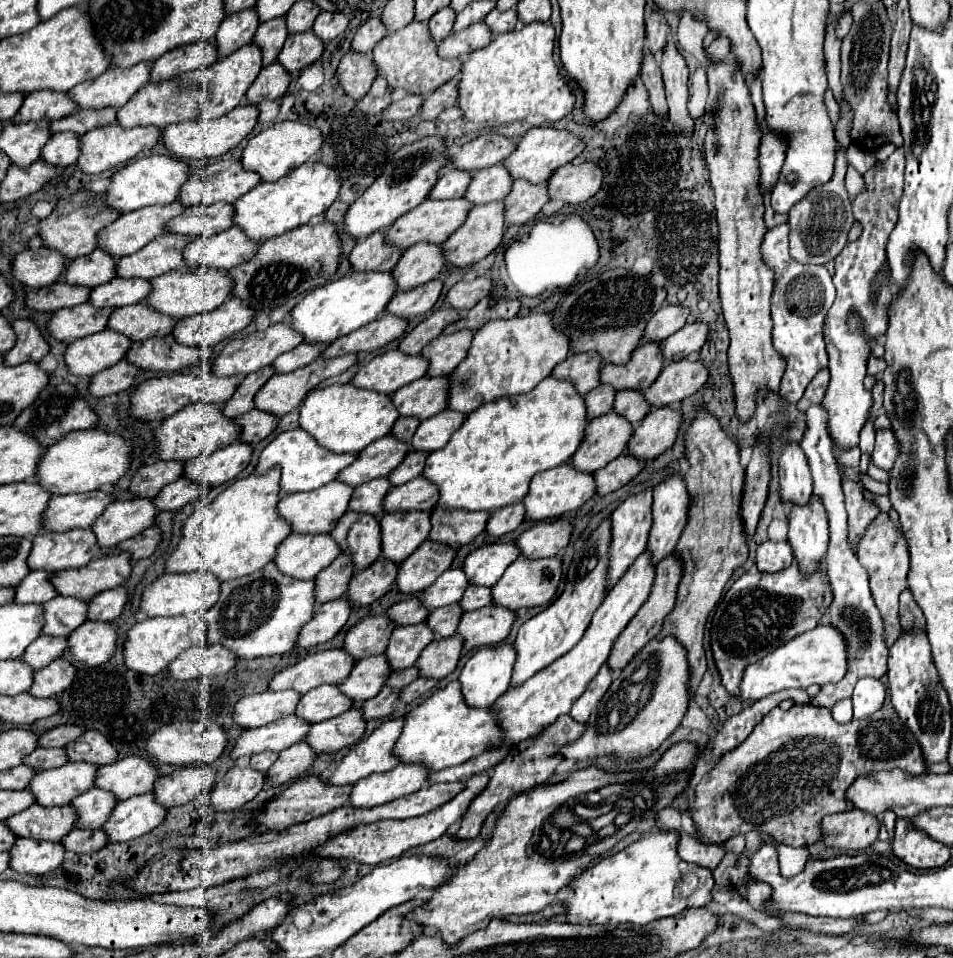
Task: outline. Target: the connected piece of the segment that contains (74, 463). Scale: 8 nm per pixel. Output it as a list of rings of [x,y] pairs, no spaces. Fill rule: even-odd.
[[[99,428],[69,432],[43,454],[37,466],[37,482],[51,494],[91,492],[101,486],[115,484],[119,478],[123,478],[131,466],[131,452],[133,444],[119,434],[111,434]]]

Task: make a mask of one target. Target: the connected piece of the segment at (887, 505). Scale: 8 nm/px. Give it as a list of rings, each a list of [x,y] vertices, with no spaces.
[[[861,484],[861,487],[863,488],[863,495],[865,496],[865,499],[868,502],[871,502],[875,504],[877,507],[879,507],[881,512],[885,512],[885,513],[889,512],[889,510],[892,507],[892,504],[888,496],[873,494],[872,492],[869,492],[869,490],[867,490],[863,486],[863,484]]]

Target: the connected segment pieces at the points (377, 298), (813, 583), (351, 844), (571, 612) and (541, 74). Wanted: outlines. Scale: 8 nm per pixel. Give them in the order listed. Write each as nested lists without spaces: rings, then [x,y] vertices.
[[[351,272],[309,292],[293,308],[291,326],[301,332],[307,342],[333,342],[379,318],[385,312],[389,300],[395,296],[395,292],[397,286],[391,272]]]
[[[797,564],[779,574],[747,572],[739,576],[715,606],[711,618],[711,650],[725,690],[731,696],[739,694],[739,682],[745,666],[761,660],[793,636],[813,630],[821,622],[829,604],[831,590],[823,580],[821,570],[807,580],[803,580]]]
[[[485,772],[479,776],[471,776],[467,780],[467,790],[463,790],[461,794],[457,794],[457,798],[435,808],[429,814],[423,814],[417,818],[407,818],[407,820],[379,820],[379,822],[355,826],[353,830],[345,830],[345,834],[337,834],[337,838],[329,838],[329,842],[325,842],[325,846],[317,846],[317,850],[311,850],[311,854],[319,854],[323,858],[341,858],[341,860],[349,860],[349,862],[363,862],[363,864],[379,864],[379,862],[399,858],[409,848],[427,844],[431,840],[437,840],[439,836],[443,836],[447,832],[447,828],[451,828],[465,814],[471,800],[487,786],[487,782],[489,782],[489,776]]]
[[[603,520],[601,526],[591,534],[587,544],[575,552],[573,562],[569,566],[565,590],[559,594],[559,598],[541,614],[527,620],[517,634],[517,640],[513,642],[513,648],[517,652],[517,660],[513,666],[511,686],[519,686],[525,680],[529,680],[533,674],[567,654],[585,634],[591,616],[599,608],[601,600],[605,598],[605,572],[607,572],[607,560],[609,560],[609,546],[611,546],[611,522]]]
[[[531,22],[519,24],[513,32],[497,34],[485,48],[475,50],[463,62],[463,74],[459,80],[459,106],[465,112],[465,120],[485,122],[499,120],[499,124],[523,120],[529,114],[543,114],[549,122],[561,120],[575,108],[575,92],[567,86],[567,80],[561,76],[555,58],[555,26],[551,22]]]

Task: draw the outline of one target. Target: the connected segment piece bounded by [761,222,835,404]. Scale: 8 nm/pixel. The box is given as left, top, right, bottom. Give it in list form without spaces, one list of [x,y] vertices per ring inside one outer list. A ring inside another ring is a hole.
[[[779,224],[771,228],[761,246],[765,264],[775,272],[775,288],[771,298],[771,318],[773,318],[773,346],[783,354],[787,362],[785,376],[781,380],[779,394],[789,398],[789,402],[799,402],[811,378],[823,370],[829,362],[825,342],[823,342],[823,320],[835,300],[835,286],[831,274],[825,266],[799,264],[789,254],[789,224]]]

